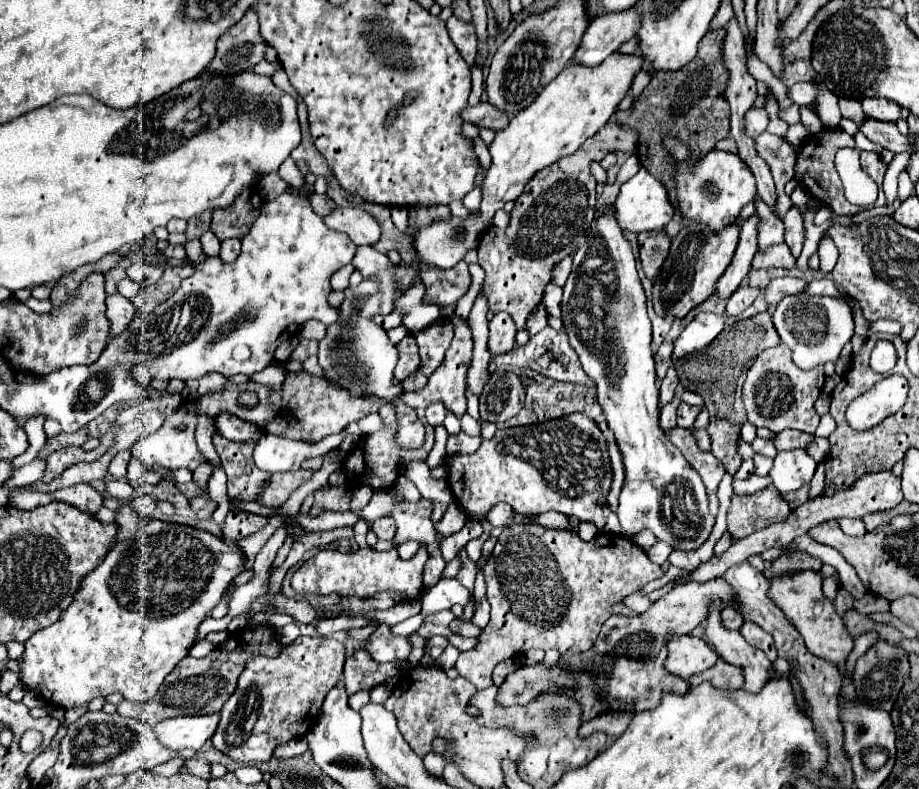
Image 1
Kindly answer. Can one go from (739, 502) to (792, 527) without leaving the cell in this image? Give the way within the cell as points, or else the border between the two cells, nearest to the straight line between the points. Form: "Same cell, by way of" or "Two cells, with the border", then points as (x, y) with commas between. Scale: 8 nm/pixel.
Two cells, with the border (734, 541), (743, 539), (754, 531), (767, 529), (774, 523), (784, 521), (793, 510)

